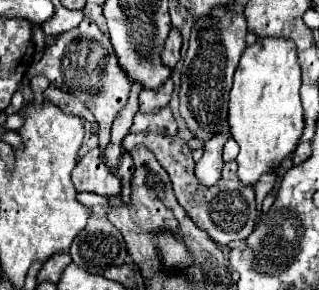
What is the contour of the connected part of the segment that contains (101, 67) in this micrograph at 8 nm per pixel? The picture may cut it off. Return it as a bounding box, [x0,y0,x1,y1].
[28,17,130,149]

